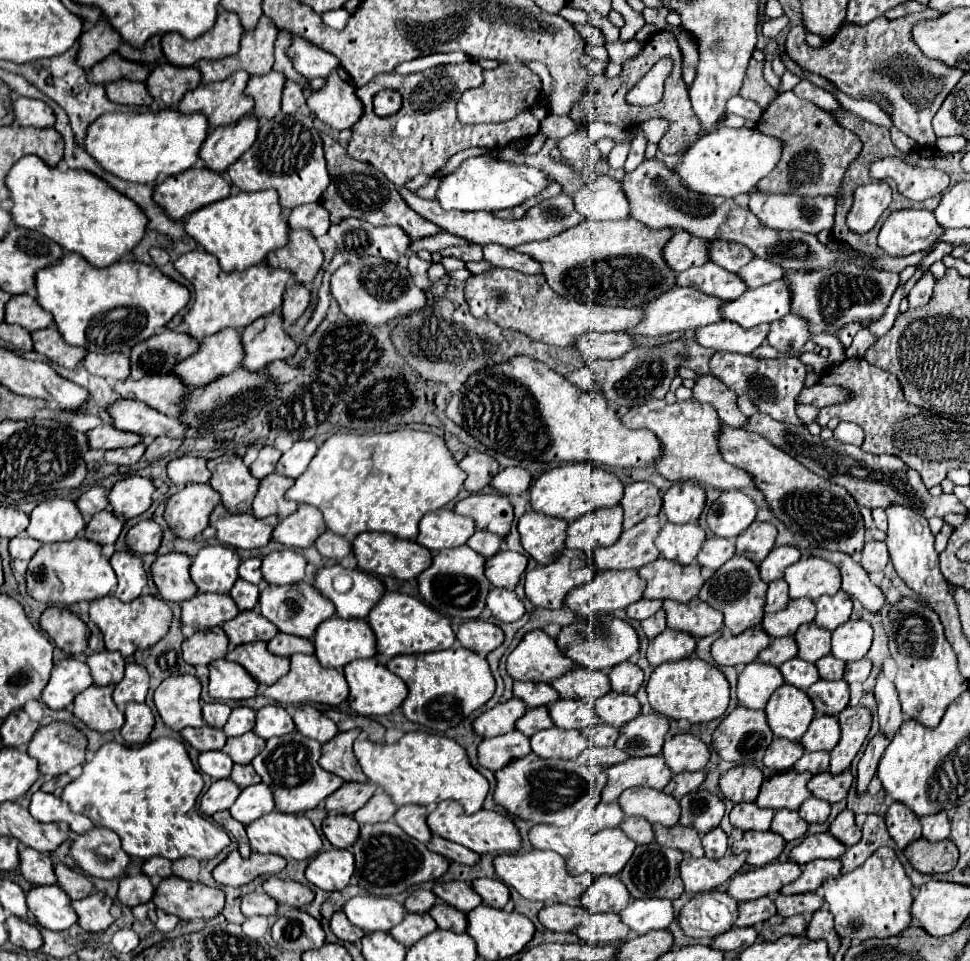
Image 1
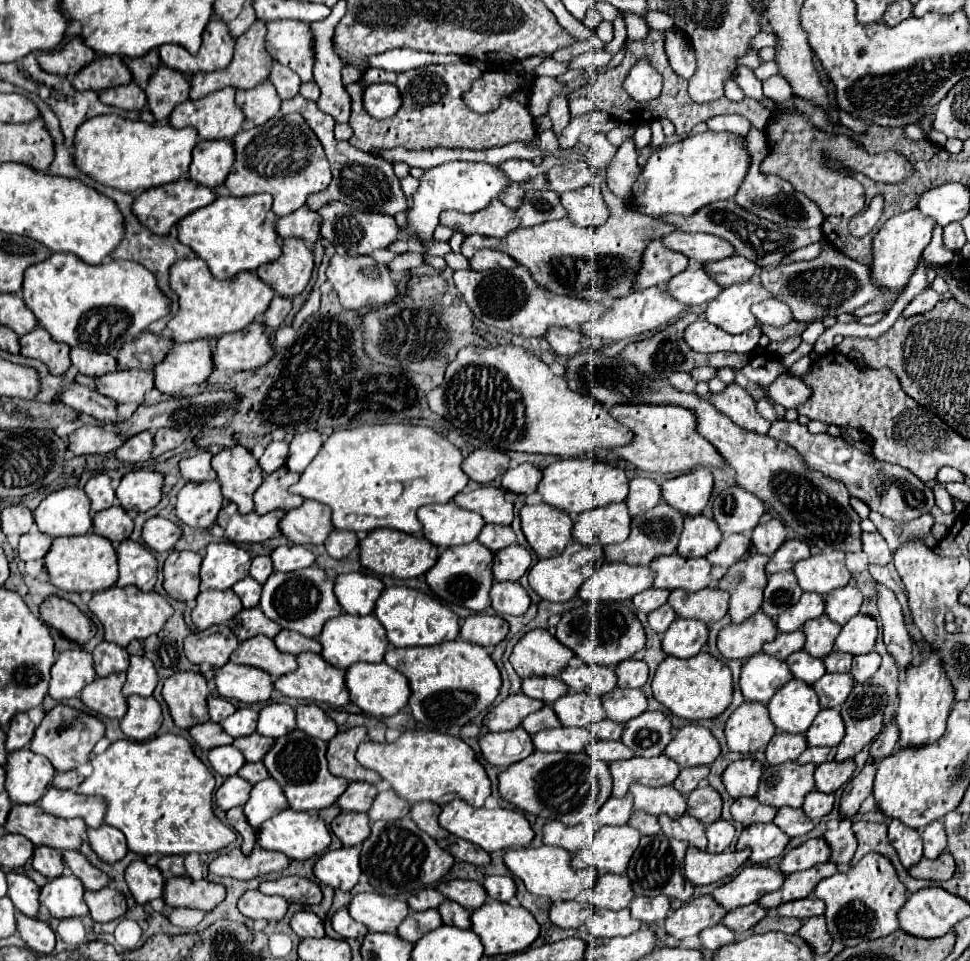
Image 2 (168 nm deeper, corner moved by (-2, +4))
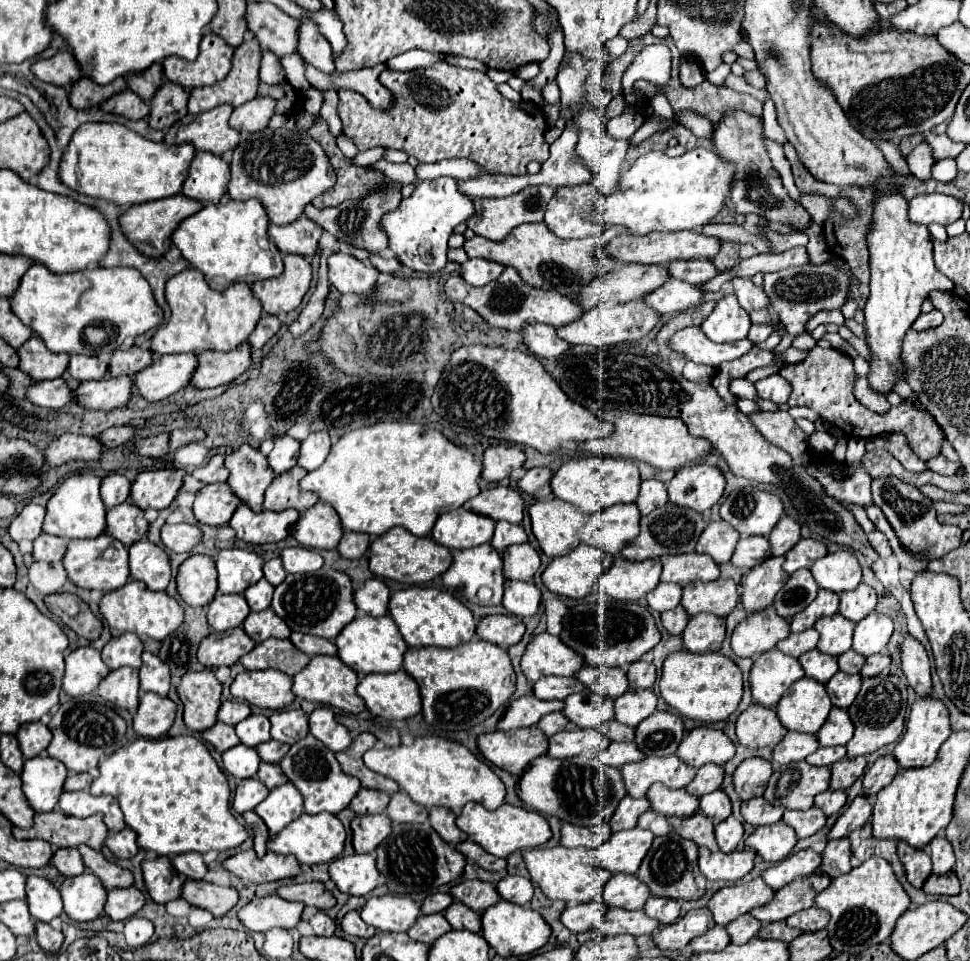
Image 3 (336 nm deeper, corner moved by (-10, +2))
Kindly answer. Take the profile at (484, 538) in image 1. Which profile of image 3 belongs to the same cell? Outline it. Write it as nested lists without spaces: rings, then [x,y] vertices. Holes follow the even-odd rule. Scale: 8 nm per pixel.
[[[496,522],[496,532],[492,538],[492,546],[502,552],[506,546],[512,544],[522,544],[526,542],[526,532],[522,528],[522,524],[510,524],[510,522]]]

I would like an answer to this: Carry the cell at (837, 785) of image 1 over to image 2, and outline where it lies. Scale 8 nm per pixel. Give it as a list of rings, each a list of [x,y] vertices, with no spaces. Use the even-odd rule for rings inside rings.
[[[844,760],[844,762],[824,762],[816,768],[814,778],[816,778],[816,790],[832,794],[836,792],[842,784],[846,784],[852,774],[854,774],[854,760]]]

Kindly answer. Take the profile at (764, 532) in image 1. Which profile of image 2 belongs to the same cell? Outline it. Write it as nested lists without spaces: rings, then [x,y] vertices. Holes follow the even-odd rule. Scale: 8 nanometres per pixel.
[[[770,518],[768,522],[758,524],[758,528],[754,528],[752,532],[752,548],[764,556],[772,556],[782,546],[784,540],[786,528],[778,518]]]

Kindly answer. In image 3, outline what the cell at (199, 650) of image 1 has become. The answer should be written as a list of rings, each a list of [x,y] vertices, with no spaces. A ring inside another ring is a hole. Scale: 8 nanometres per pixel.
[[[234,628],[226,632],[212,632],[200,642],[198,660],[208,668],[232,666],[244,654],[248,654],[254,646],[256,646],[254,640],[246,636],[242,628]]]

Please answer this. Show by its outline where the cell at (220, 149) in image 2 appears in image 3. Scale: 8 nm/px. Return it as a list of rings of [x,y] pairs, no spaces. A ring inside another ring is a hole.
[[[196,152],[188,178],[184,180],[182,194],[196,202],[220,202],[226,194],[226,184],[230,180],[228,162],[210,152]]]

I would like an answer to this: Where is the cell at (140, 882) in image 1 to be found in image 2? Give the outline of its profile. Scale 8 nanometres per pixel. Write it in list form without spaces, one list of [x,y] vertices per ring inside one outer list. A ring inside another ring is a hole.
[[[136,860],[126,868],[124,874],[128,888],[138,904],[148,904],[154,898],[162,896],[164,878],[158,868],[148,866],[144,860]]]

